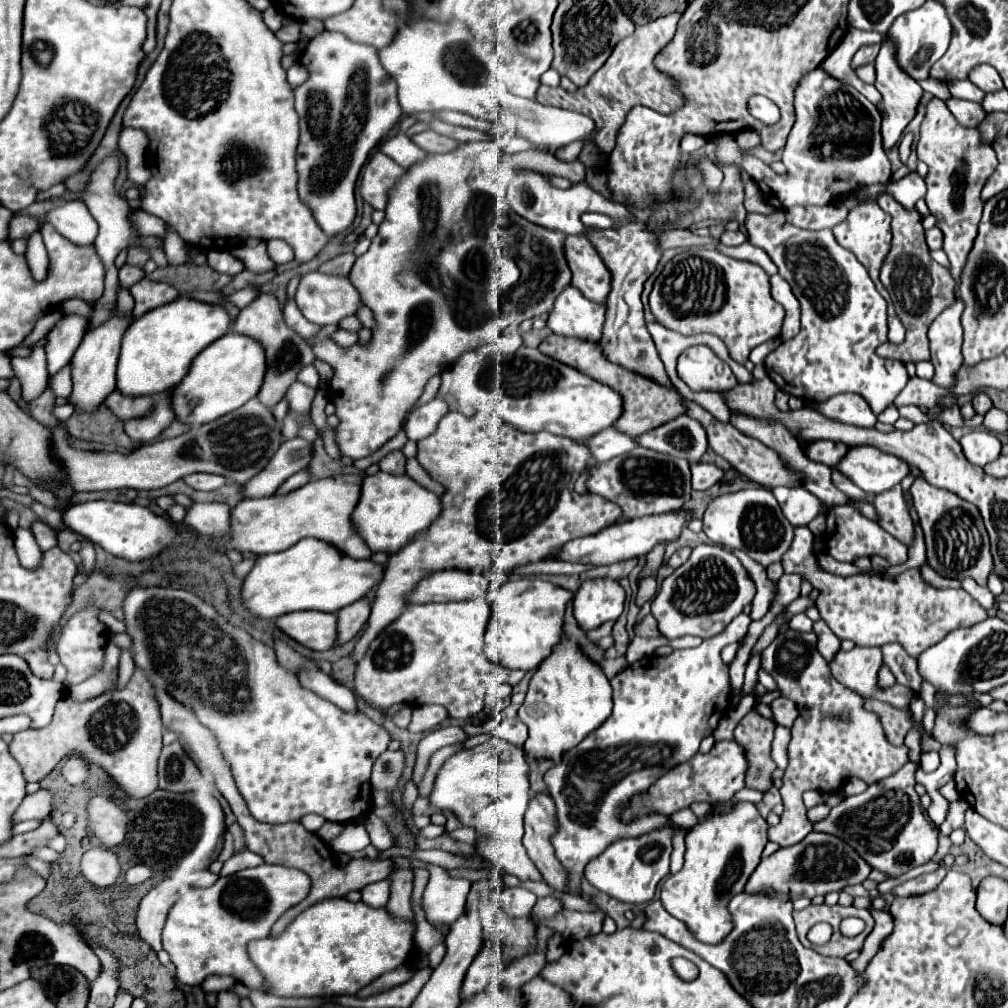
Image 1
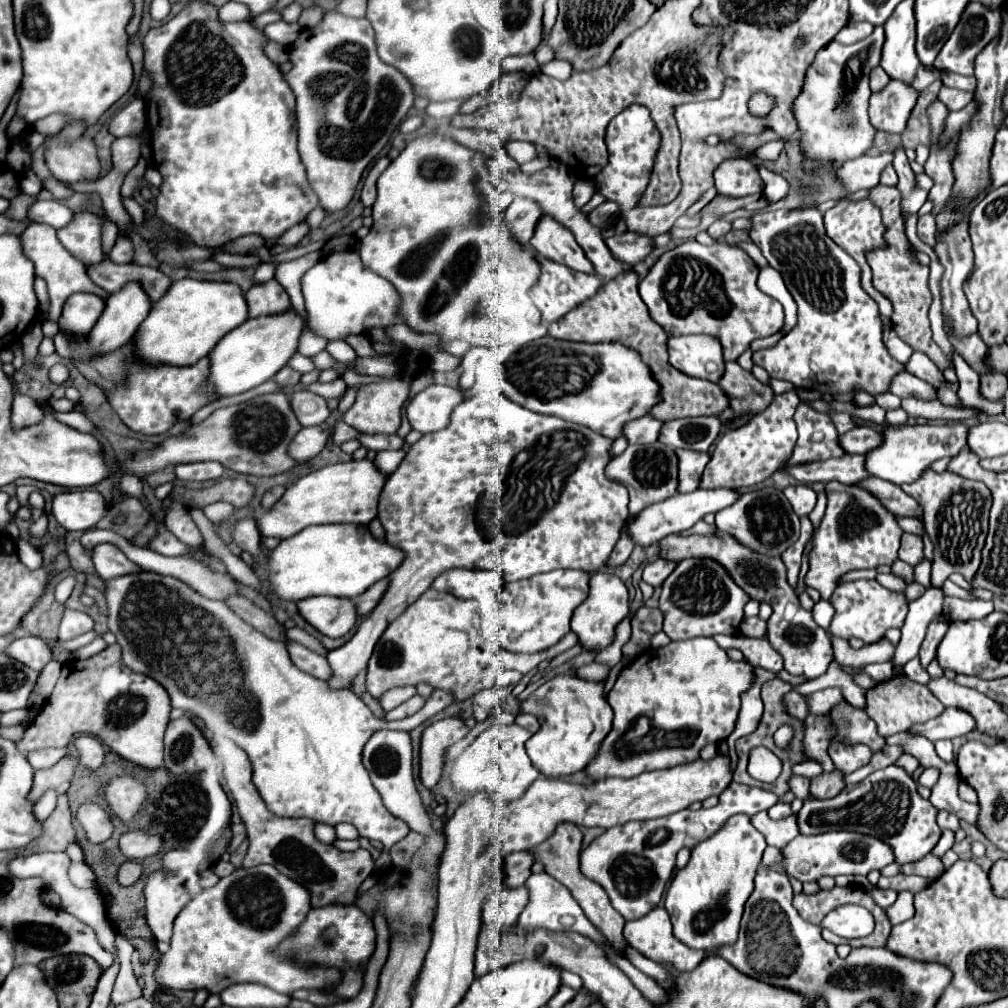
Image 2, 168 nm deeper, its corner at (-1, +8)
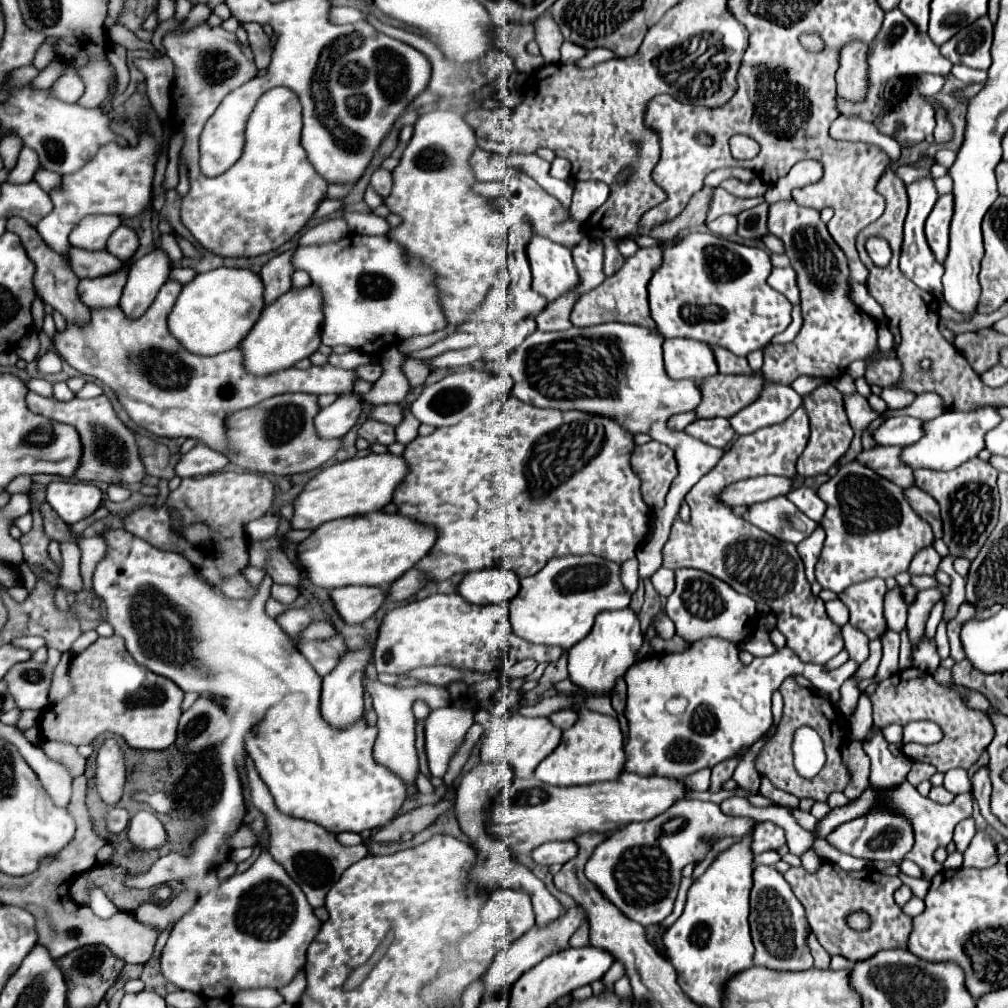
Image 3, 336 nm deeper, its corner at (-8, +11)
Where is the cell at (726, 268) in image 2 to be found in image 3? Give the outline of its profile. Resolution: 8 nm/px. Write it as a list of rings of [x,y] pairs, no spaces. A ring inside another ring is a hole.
[[[691,232],[665,248],[663,264],[649,282],[651,318],[655,320],[659,334],[665,338],[693,338],[723,346],[737,356],[747,356],[749,352],[769,344],[775,334],[783,332],[791,324],[791,302],[767,286],[771,270],[771,258],[761,248],[743,246],[711,232]]]

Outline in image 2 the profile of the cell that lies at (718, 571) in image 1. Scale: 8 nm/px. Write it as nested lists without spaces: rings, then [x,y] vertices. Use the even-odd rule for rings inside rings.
[[[682,559],[676,569],[668,575],[662,587],[660,607],[664,613],[664,633],[672,641],[692,637],[712,637],[716,633],[734,635],[742,621],[742,609],[748,603],[742,587],[732,583],[732,577],[720,563],[712,559]]]

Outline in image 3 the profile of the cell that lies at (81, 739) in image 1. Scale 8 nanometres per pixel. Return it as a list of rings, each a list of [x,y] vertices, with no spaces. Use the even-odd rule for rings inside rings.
[[[119,636],[99,638],[77,654],[71,662],[71,684],[73,692],[65,700],[43,710],[43,738],[79,746],[111,732],[123,736],[131,748],[139,750],[163,750],[159,746],[169,748],[175,742],[183,690],[175,682],[139,666]]]

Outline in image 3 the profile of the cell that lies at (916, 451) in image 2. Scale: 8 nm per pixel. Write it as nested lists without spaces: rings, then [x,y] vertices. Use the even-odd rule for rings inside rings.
[[[979,406],[967,412],[945,412],[931,422],[925,422],[925,436],[903,450],[903,460],[913,470],[955,470],[963,462],[975,458],[985,448],[985,434],[1001,422],[999,406]]]

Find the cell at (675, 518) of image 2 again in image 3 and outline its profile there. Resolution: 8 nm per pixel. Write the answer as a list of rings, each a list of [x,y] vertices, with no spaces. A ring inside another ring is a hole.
[[[759,476],[731,484],[723,492],[723,502],[729,506],[751,506],[767,502],[775,496],[787,496],[793,490],[793,480],[785,476]]]

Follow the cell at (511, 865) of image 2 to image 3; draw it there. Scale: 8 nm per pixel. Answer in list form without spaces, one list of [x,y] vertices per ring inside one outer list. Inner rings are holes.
[[[567,840],[567,842],[547,842],[539,846],[533,852],[533,860],[543,866],[551,864],[565,864],[567,860],[573,860],[577,856],[577,842]]]

